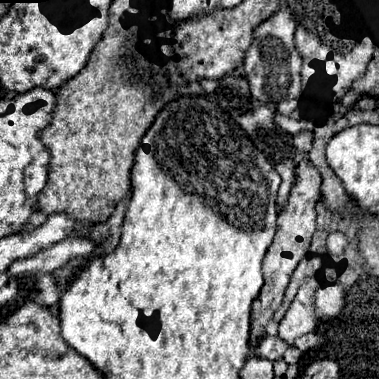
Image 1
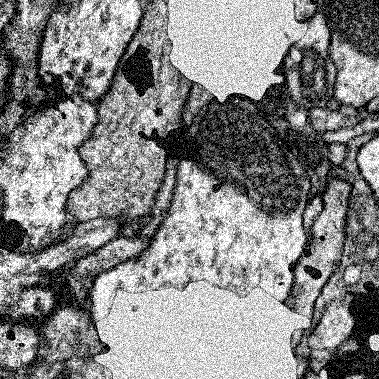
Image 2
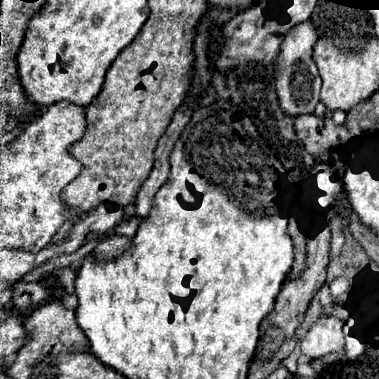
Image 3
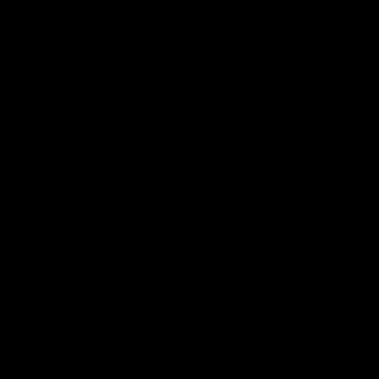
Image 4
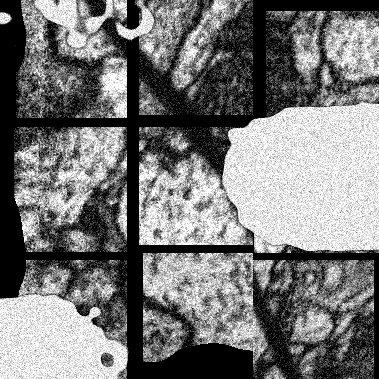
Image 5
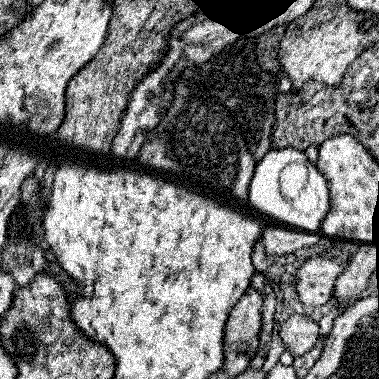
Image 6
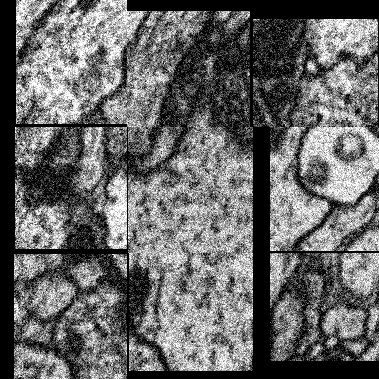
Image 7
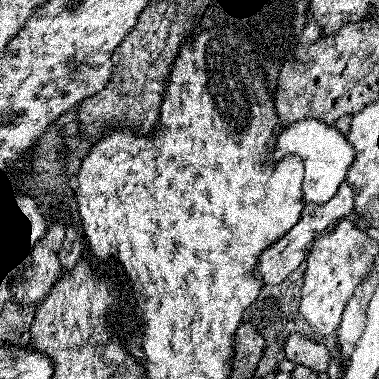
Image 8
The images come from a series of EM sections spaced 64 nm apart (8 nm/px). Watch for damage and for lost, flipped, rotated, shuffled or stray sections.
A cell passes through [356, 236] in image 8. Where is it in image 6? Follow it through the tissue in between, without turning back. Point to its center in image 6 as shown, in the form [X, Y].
[316, 282]

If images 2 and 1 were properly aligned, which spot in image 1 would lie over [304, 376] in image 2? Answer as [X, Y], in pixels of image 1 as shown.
[280, 363]

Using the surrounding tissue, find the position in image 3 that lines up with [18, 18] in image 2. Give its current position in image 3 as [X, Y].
[0, 12]

